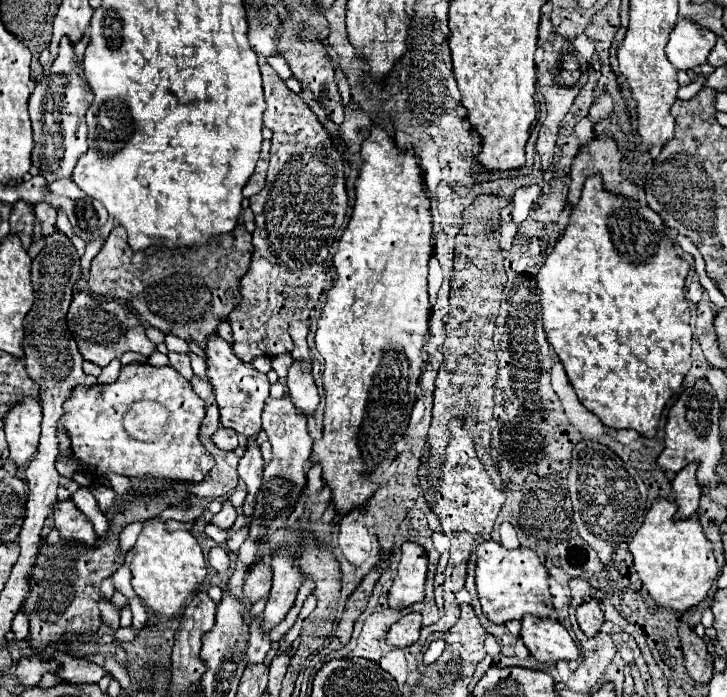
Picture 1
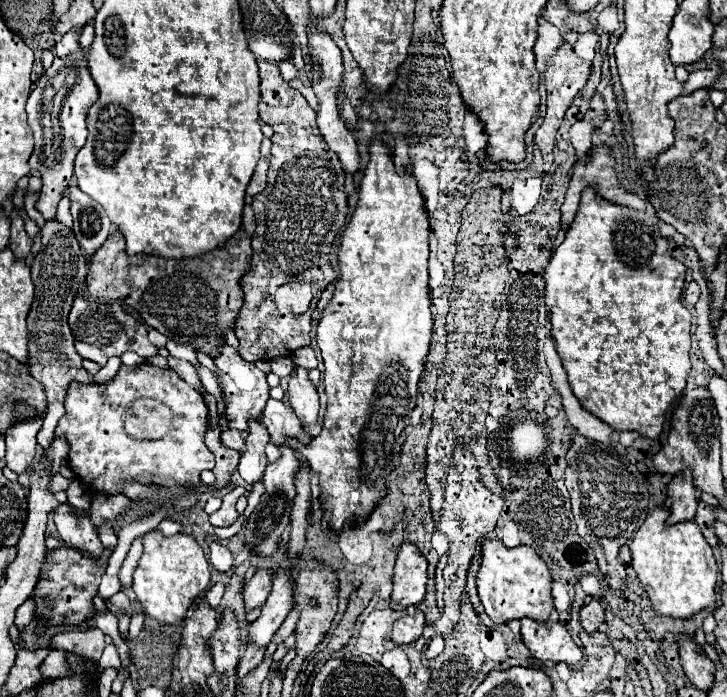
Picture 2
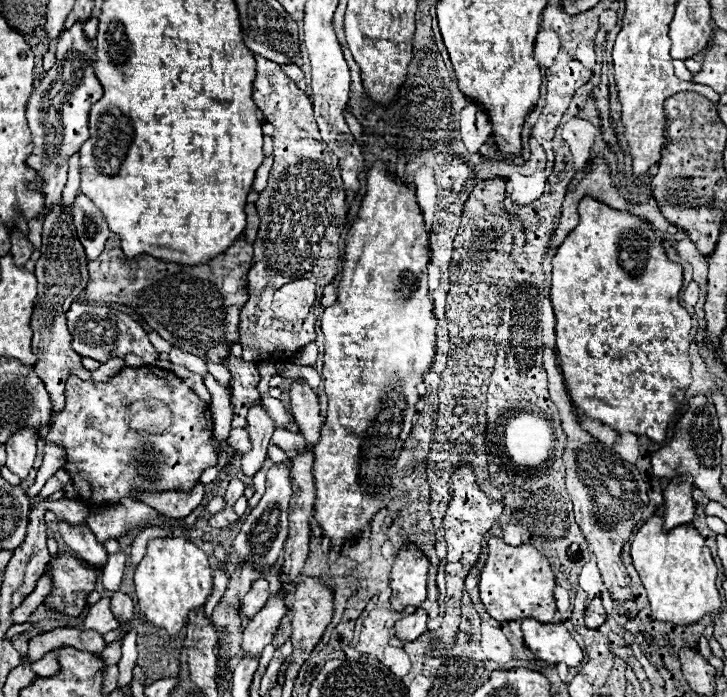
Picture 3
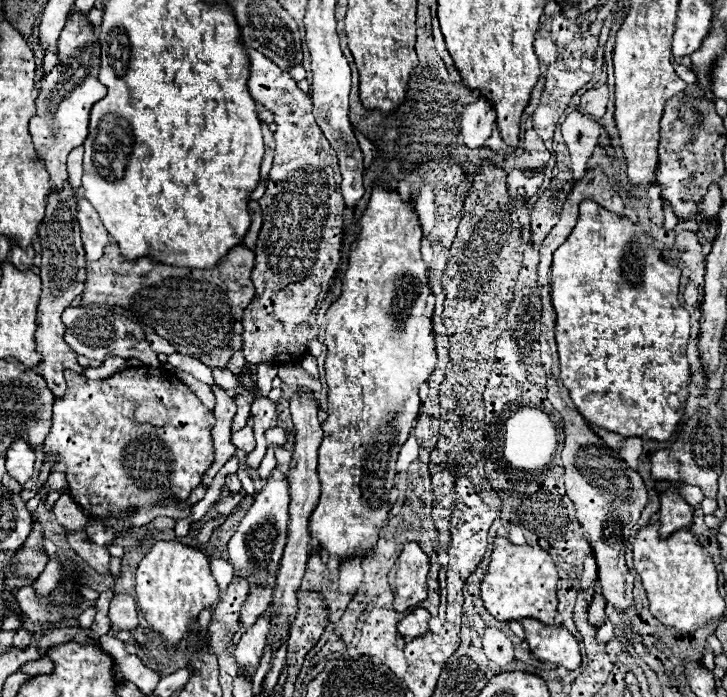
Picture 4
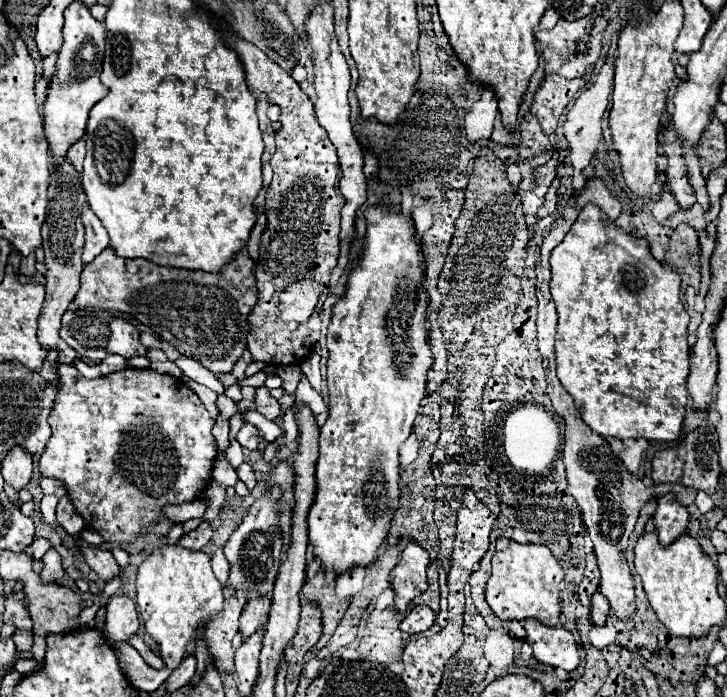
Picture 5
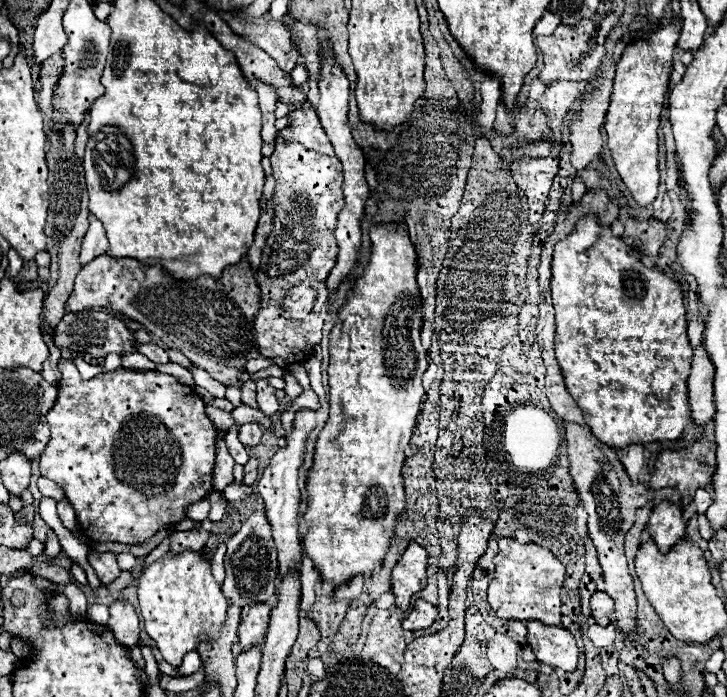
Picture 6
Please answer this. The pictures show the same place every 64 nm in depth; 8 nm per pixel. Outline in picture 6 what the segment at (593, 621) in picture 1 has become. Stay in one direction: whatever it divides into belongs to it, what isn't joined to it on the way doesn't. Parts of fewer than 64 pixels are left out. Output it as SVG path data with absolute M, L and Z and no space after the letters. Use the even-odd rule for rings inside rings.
M594 592L590 598L590 610L592 610L592 618L596 620L596 624L600 626L608 626L610 618L612 618L612 598L604 592Z

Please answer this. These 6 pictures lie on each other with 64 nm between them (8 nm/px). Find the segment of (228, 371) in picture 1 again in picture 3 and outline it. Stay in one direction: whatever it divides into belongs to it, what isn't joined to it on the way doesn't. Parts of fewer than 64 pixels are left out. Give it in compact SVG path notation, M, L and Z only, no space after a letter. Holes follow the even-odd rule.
M228 354L224 358L222 366L230 370L230 402L234 410L232 428L246 428L246 414L252 406L258 406L262 402L262 394L258 392L260 384L260 372L254 362L244 362L242 358L236 358Z

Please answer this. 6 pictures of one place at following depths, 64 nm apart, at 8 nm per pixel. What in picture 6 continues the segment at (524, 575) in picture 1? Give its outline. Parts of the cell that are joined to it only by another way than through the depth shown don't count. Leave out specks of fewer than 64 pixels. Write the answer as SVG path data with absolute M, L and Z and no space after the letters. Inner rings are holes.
M512 538L498 540L498 554L494 558L494 580L488 586L488 602L498 618L504 620L538 620L548 626L560 624L560 592L566 570L562 562L538 544L520 544Z

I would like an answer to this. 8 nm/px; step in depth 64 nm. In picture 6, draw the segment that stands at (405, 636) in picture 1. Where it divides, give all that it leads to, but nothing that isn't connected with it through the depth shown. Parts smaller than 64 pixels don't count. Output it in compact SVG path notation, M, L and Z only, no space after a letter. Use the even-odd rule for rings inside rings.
M416 600L414 606L412 606L412 612L402 622L402 628L412 630L412 632L430 628L436 620L436 614L438 614L438 610L432 604L428 604L426 600Z

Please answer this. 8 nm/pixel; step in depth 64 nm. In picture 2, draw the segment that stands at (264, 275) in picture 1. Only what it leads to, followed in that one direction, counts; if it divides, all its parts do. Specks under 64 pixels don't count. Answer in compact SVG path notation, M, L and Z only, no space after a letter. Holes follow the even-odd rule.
M258 60L258 66L262 92L260 118L264 124L274 128L274 146L268 184L252 202L256 212L256 232L252 236L254 254L248 274L240 280L244 304L234 322L234 334L240 342L238 354L246 362L270 362L274 358L292 356L294 350L310 344L310 332L288 328L284 320L272 320L272 316L268 316L268 312L260 312L260 308L264 308L264 300L268 300L276 288L284 288L284 284L312 284L320 294L336 280L336 240L348 214L344 170L336 152L328 148L318 130L316 112L306 104L298 90L288 86L274 64Z

